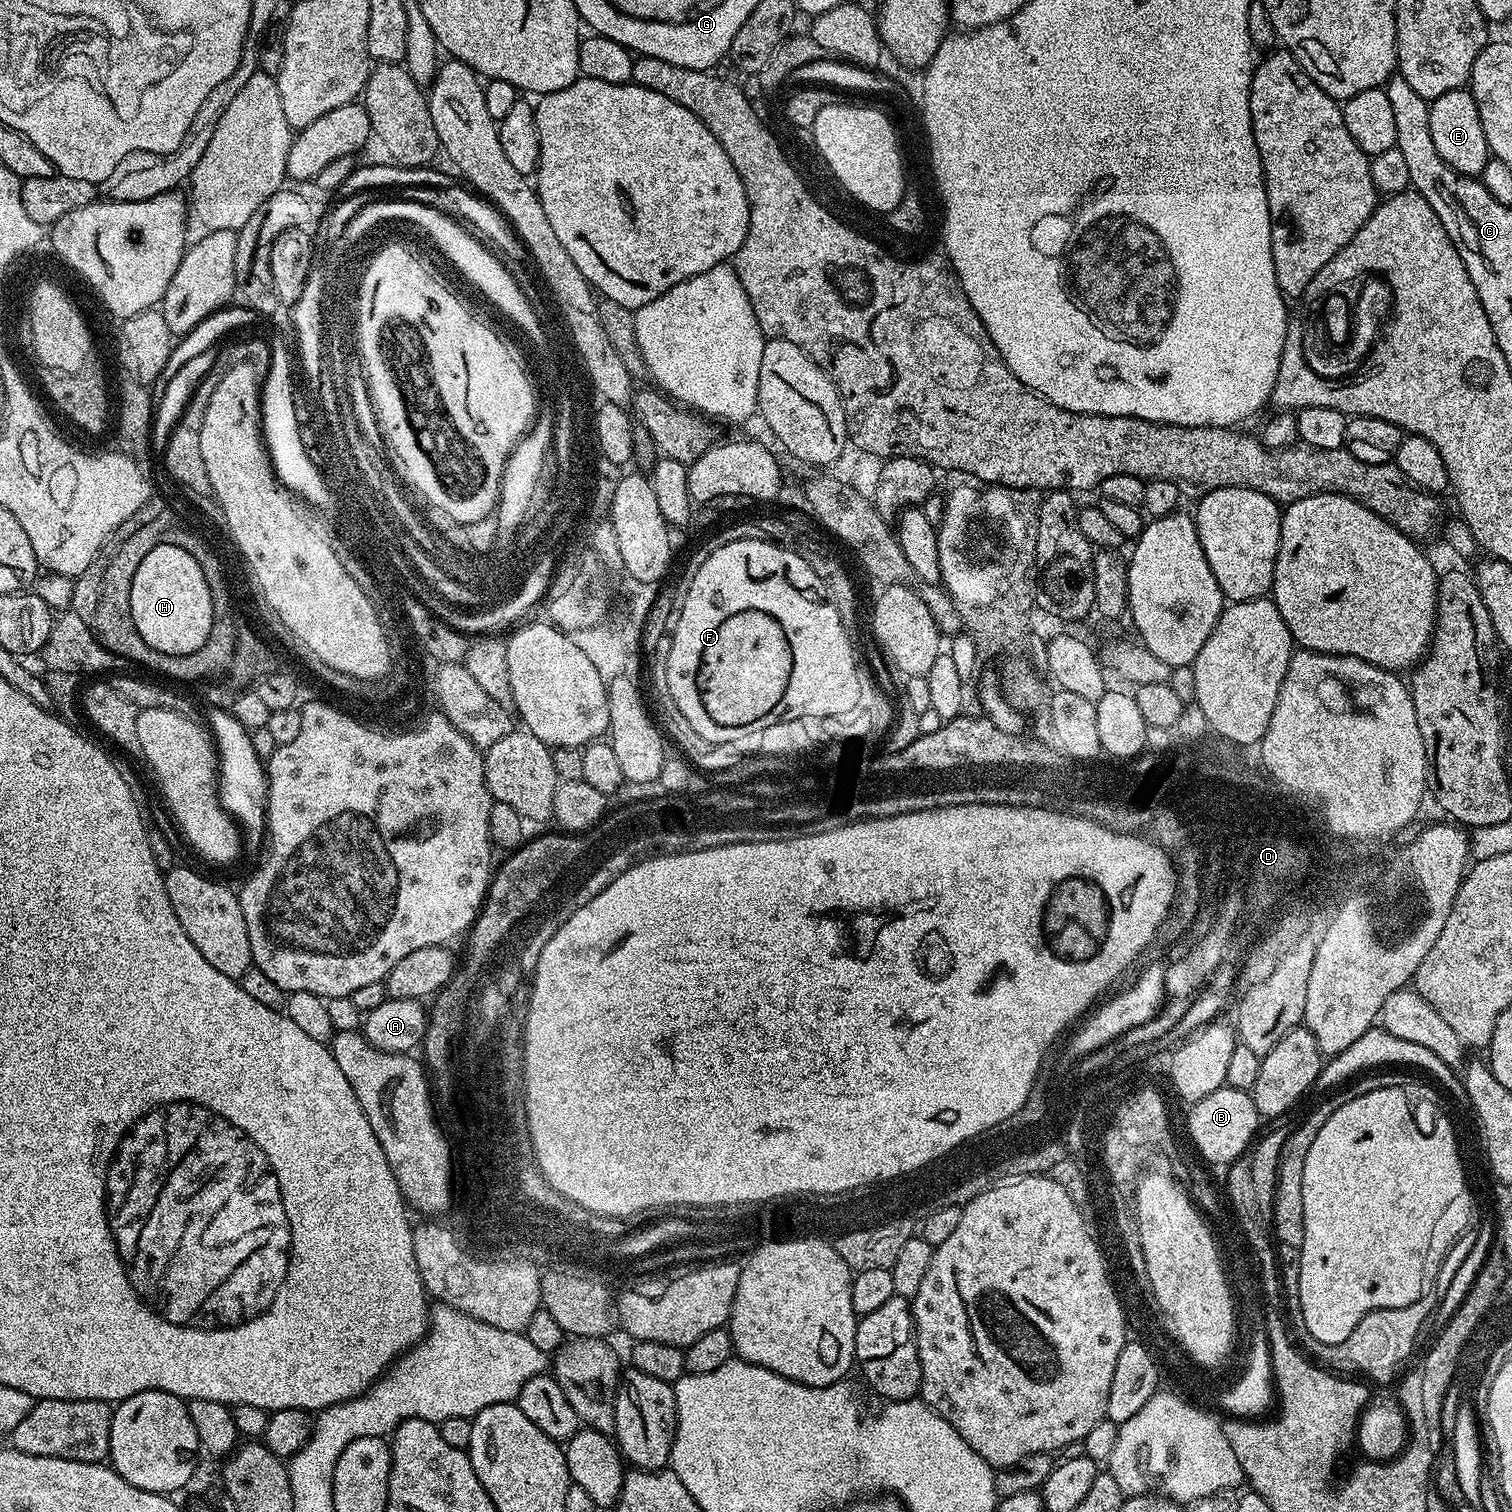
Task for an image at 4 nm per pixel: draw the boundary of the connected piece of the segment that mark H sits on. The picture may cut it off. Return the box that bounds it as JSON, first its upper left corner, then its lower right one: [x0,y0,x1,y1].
[130,543,212,655]

